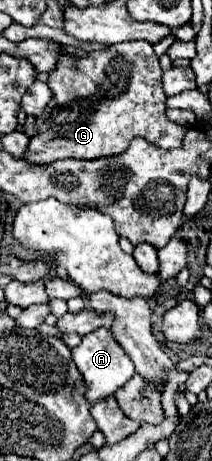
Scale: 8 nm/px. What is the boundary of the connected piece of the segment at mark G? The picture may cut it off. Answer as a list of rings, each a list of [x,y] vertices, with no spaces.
[[[125,41],[125,43],[119,43],[119,45],[111,45],[111,47],[107,47],[101,53],[89,53],[87,59],[79,59],[81,69],[75,69],[71,63],[73,63],[71,57],[65,55],[61,59],[61,63],[59,63],[59,69],[55,69],[49,75],[49,89],[53,91],[53,99],[45,107],[43,115],[37,117],[37,127],[39,127],[39,133],[41,135],[35,135],[31,139],[29,149],[25,153],[25,161],[37,163],[37,165],[47,165],[47,163],[53,163],[53,161],[59,161],[59,159],[99,159],[99,157],[111,157],[111,155],[123,153],[133,137],[143,137],[149,143],[153,143],[155,147],[161,147],[161,149],[175,149],[175,147],[179,147],[183,143],[183,137],[185,137],[185,131],[187,129],[183,125],[177,125],[177,123],[169,121],[167,115],[165,115],[165,109],[167,107],[165,107],[165,93],[163,93],[163,87],[161,87],[161,75],[163,75],[163,71],[159,67],[159,57],[153,53],[153,45],[151,43],[147,43],[147,41]]]

